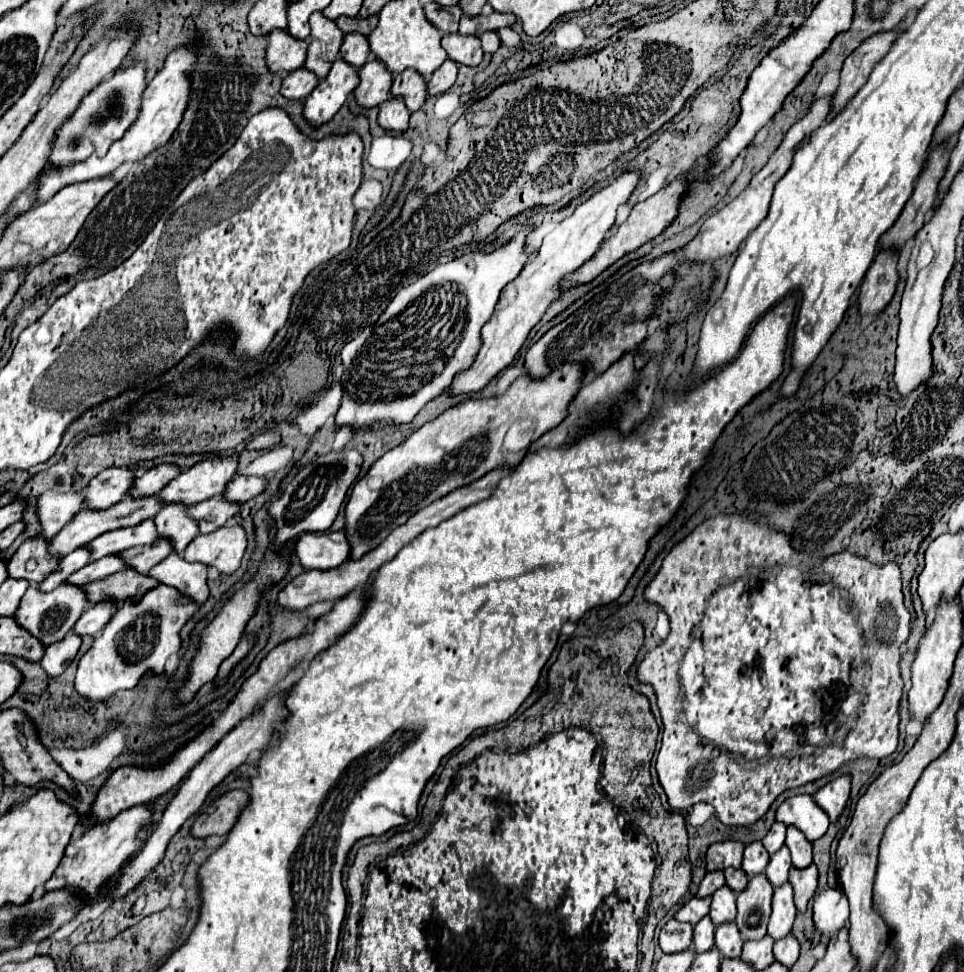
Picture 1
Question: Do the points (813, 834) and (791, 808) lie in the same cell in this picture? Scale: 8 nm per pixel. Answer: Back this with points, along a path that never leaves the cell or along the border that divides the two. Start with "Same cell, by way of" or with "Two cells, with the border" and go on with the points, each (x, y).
Same cell, by way of (805, 819)

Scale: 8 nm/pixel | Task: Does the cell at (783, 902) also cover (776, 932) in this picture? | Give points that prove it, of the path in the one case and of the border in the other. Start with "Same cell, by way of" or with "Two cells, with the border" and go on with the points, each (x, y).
Same cell, by way of (777, 917)

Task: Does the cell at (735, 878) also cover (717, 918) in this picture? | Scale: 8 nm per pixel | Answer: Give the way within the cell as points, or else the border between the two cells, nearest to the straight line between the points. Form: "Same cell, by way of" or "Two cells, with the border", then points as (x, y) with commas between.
Two cells, with the border (725, 884), (728, 887), (731, 887), (733, 889), (733, 892), (736, 892), (737, 894)

